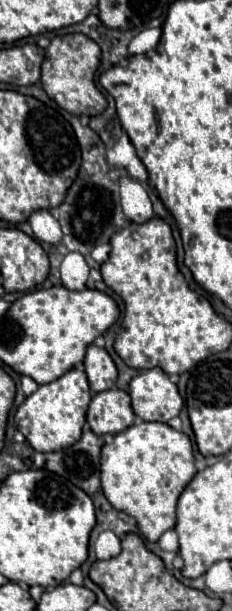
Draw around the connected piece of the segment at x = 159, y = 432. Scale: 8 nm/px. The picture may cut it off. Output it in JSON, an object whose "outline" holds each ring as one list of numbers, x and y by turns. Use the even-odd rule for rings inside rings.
{"outline":[[164,422,134,424,116,434,110,444,104,444,100,462,104,496,116,510,136,518,148,542,158,542,168,528,174,528,178,496,196,474,192,442,184,432]]}

